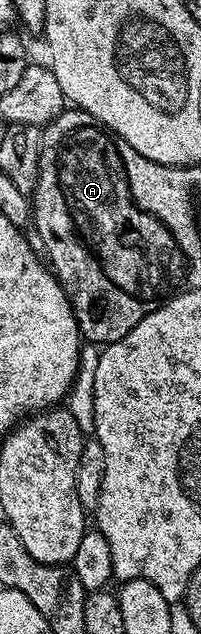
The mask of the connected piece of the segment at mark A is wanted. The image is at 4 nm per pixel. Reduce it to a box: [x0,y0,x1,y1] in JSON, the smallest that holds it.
[31,108,185,344]

